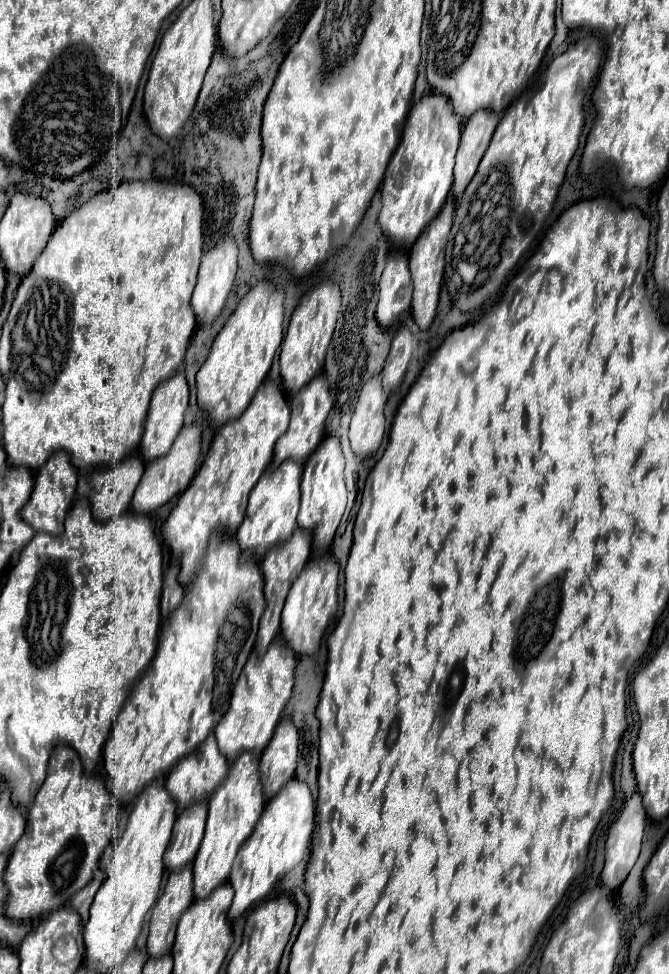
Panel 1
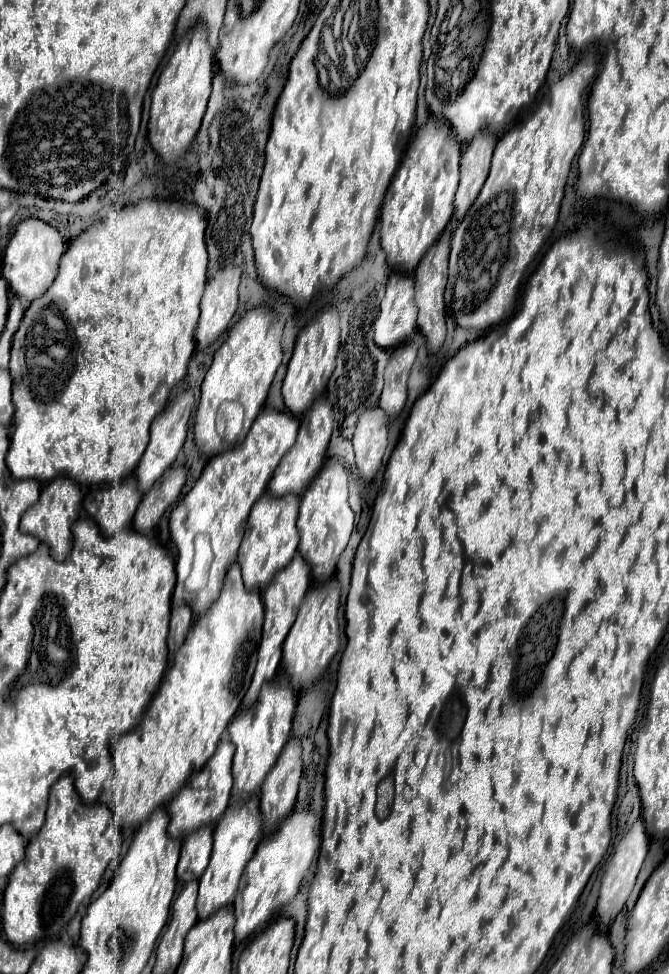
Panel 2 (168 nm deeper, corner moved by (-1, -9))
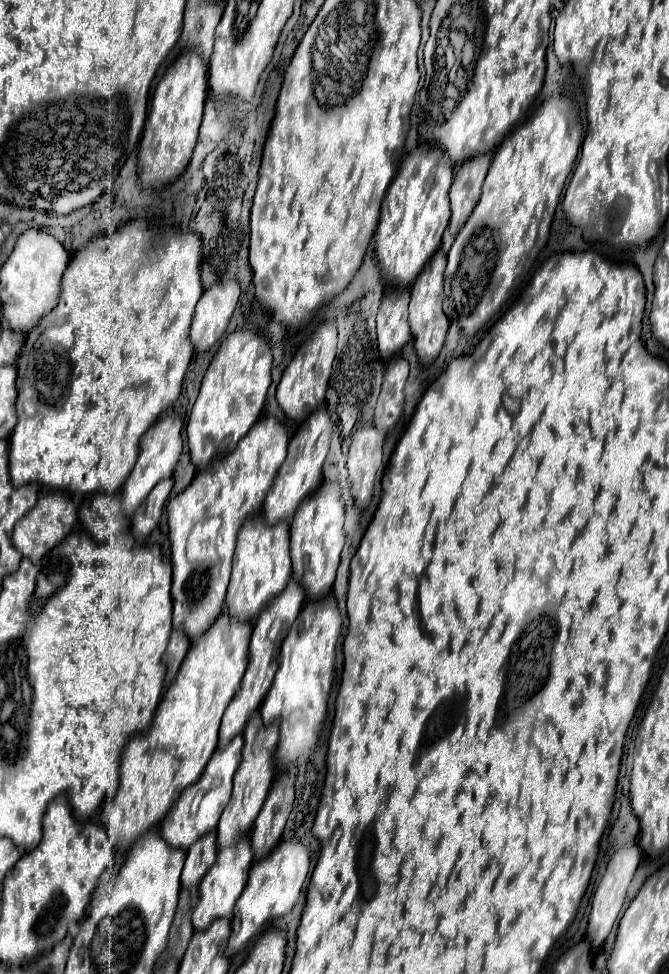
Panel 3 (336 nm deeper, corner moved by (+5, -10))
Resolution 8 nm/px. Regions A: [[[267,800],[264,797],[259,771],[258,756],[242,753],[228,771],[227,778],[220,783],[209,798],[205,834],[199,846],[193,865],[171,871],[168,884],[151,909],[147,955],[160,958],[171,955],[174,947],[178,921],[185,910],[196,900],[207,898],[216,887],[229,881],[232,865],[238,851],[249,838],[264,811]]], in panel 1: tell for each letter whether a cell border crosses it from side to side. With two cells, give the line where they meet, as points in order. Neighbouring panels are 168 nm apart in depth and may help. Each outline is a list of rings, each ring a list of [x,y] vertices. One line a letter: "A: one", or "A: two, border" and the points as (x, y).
A: two, border (193, 865), (192, 893), (195, 898)

